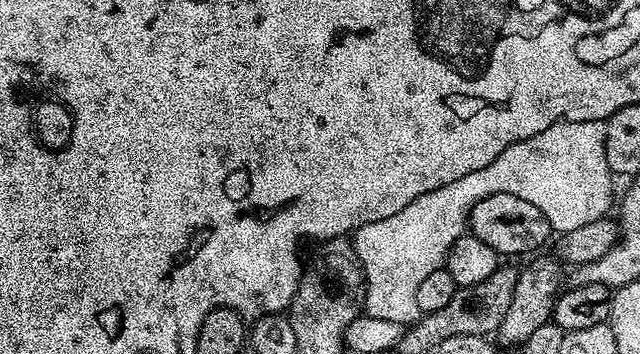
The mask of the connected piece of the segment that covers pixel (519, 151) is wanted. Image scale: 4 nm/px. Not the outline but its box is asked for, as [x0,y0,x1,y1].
[353,121,613,327]

